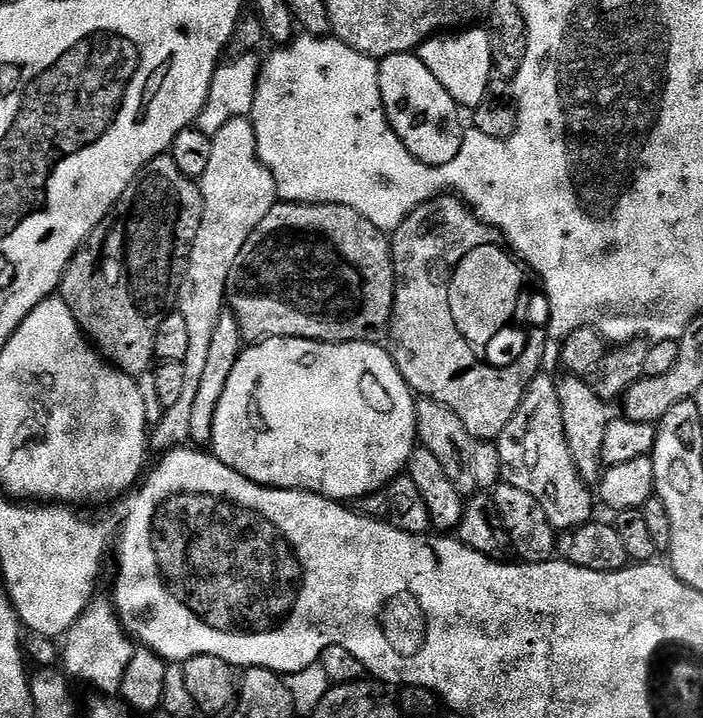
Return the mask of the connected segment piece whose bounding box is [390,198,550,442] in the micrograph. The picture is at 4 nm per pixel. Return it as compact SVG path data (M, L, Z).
M459 198L437 199L423 215L424 214L424 217L420 217L420 214L409 216L408 219L404 221L404 225L402 225L401 228L397 228L394 235L391 237L392 261L396 267L396 305L392 311L394 319L392 321L392 331L390 333L392 361L398 366L402 378L408 383L413 393L419 394L425 400L433 400L442 406L446 406L450 410L454 410L454 414L458 414L458 418L462 418L462 426L466 426L466 430L472 435L473 441L492 442L500 437L502 430L506 430L510 418L514 418L514 414L518 410L518 406L523 402L524 396L528 392L528 388L531 386L532 381L535 380L537 376L541 375L542 368L540 368L540 363L544 360L544 347L550 344L550 334L542 334L542 331L536 332L534 338L532 338L532 344L530 344L528 352L526 352L522 358L514 358L512 364L502 364L502 362L498 362L498 358L492 356L492 344L470 344L470 342L464 338L464 334L462 334L462 330L458 328L458 324L454 324L454 312L452 312L452 310L454 310L454 304L456 304L456 306L464 304L462 298L464 298L466 294L462 294L460 300L458 300L458 298L454 296L454 292L468 292L468 294L470 294L470 304L476 306L476 296L478 296L478 294L484 294L484 288L494 288L494 284L502 284L502 282L504 282L504 256L502 256L502 252L509 252L510 245L497 228L492 228L488 224L482 223L482 221L476 217L476 213Z

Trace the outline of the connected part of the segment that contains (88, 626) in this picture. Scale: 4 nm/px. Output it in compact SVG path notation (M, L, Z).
M98 604L89 606L67 636L63 637L62 668L73 681L81 680L97 688L100 694L116 694L124 681L126 666L130 666L132 661L134 644L125 632L115 607Z

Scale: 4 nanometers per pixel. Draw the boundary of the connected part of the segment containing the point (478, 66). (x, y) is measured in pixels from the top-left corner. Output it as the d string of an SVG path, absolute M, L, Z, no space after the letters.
M472 26L451 34L437 34L420 45L418 55L426 70L442 82L446 94L450 94L461 109L475 110L494 83L492 38L483 27Z

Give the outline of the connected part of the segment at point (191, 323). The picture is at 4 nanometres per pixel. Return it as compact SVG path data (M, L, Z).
M251 119L232 120L212 137L210 167L198 183L200 193L204 195L204 221L192 248L188 274L180 287L178 301L178 315L186 318L186 330L190 334L190 347L186 350L182 369L184 380L192 390L202 382L214 328L218 326L220 315L226 311L226 293L233 271L256 227L278 202L276 179L260 161L256 149L256 128Z

